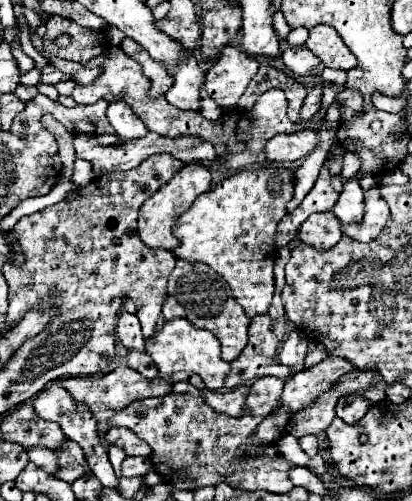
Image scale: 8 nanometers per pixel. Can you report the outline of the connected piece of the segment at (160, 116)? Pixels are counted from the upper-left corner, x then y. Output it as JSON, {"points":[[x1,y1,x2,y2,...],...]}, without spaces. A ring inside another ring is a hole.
{"points":[[110,46,100,58,90,60,88,66,100,66,102,64,102,74,88,86,76,86,72,92,72,98,76,100,76,104,94,104,100,98,112,102,112,100,126,100,132,110,142,118,142,122,146,124,146,128,150,132,162,134,162,136,170,136,170,138,178,138,178,136,200,136,198,134,198,118,202,118,200,110,180,110,176,106,172,106,164,96,152,98,150,96,150,88,152,88,152,80,144,76,142,66,130,58,122,48,118,46],[188,118,188,124,186,124]]}

